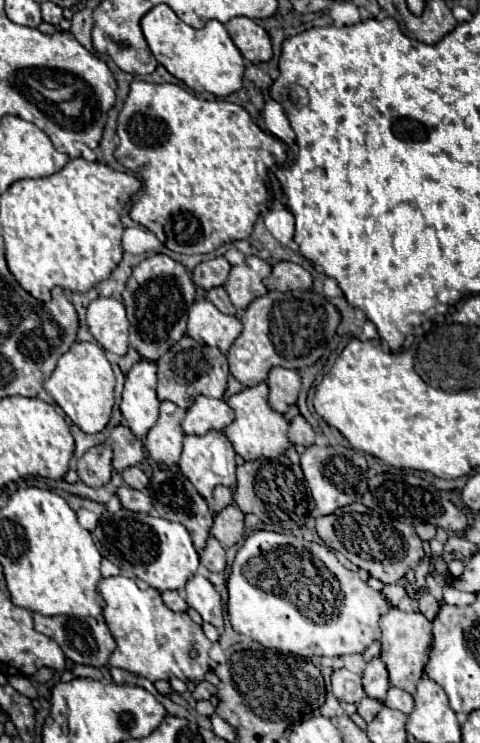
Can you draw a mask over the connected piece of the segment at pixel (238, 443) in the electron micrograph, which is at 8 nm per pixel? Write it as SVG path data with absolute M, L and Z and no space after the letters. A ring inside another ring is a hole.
M263 382L259 386L245 388L245 390L241 390L239 394L235 394L235 396L231 396L227 400L227 404L235 412L235 420L223 430L223 434L233 444L235 454L239 454L243 460L255 460L255 458L261 458L261 456L265 456L265 458L277 458L289 446L289 440L287 440L289 422L283 418L283 414L273 412L267 406L267 394L269 394L269 388Z

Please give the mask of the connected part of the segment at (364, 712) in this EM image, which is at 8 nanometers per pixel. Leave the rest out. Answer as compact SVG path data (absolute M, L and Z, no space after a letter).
M365 696L365 698L359 702L357 712L363 716L363 720L365 720L365 722L371 722L371 720L375 718L375 714L377 714L381 708L383 708L383 704L381 704L379 700Z

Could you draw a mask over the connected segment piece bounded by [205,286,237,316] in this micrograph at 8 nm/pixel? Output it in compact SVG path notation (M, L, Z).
M223 286L209 290L205 298L207 298L207 300L211 300L211 302L213 302L213 304L223 312L223 314L231 314L231 316L235 316L235 314L237 314L237 310L235 310L235 306L231 304L229 294L225 292L225 288L223 288Z

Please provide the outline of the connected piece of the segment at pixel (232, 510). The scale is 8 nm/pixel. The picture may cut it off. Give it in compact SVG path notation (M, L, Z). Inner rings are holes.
M229 504L219 514L215 514L215 524L211 528L211 534L225 548L229 548L229 546L233 546L233 544L243 540L243 532L245 532L243 520L245 520L245 514L235 504Z

